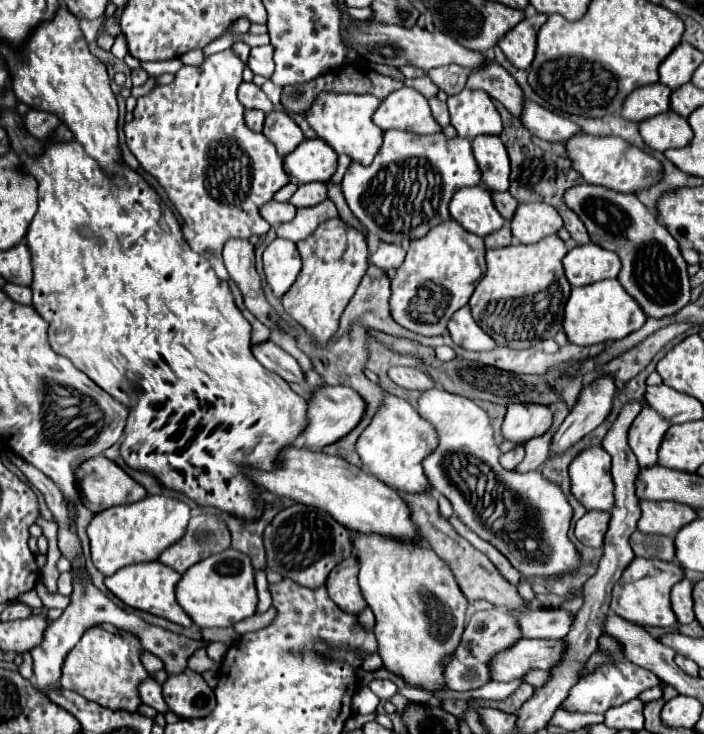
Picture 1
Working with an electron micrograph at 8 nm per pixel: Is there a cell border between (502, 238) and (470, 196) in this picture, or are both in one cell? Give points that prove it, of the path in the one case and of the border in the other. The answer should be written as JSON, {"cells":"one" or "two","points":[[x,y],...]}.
{"cells":"two","points":[[484,238],[487,235],[494,233],[496,230],[502,229],[507,223]]}

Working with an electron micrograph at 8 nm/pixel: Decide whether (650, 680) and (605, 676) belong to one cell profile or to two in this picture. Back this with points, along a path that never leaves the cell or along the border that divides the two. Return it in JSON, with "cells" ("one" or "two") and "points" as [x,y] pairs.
{"cells":"one","points":[[628,685]]}

